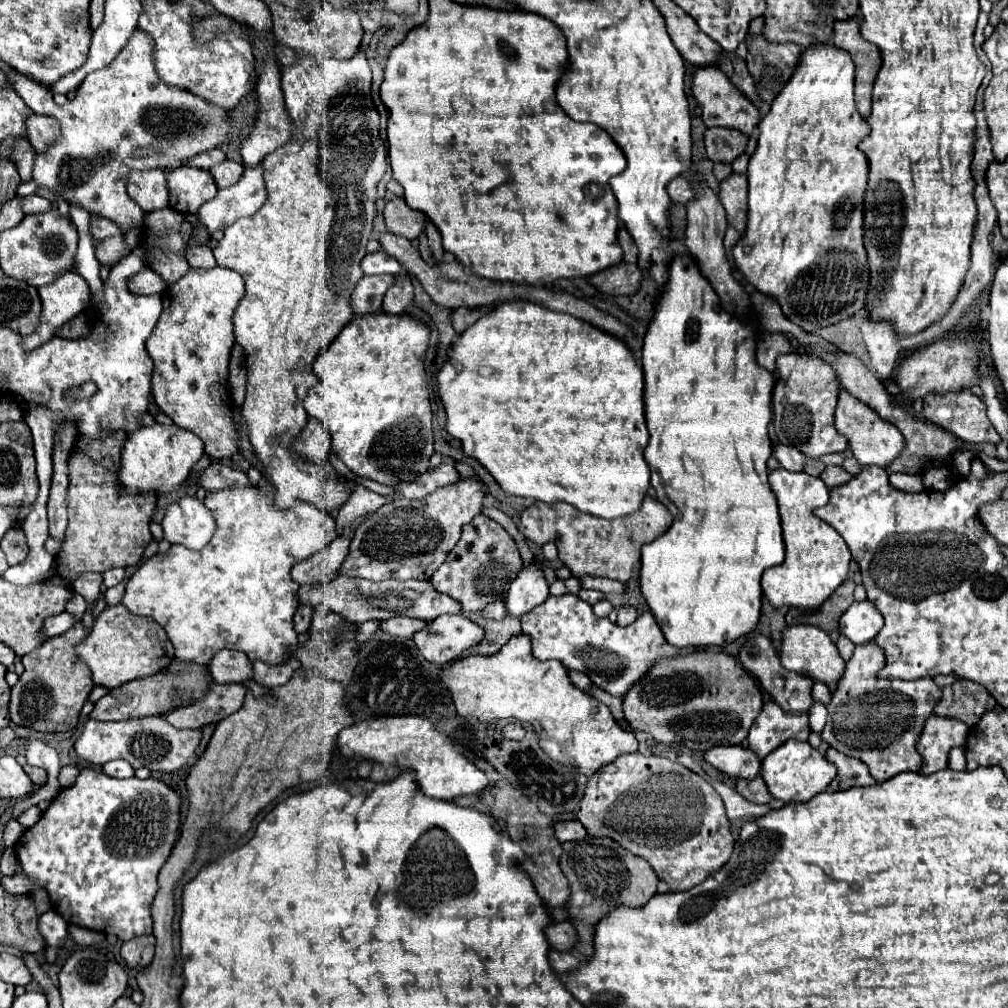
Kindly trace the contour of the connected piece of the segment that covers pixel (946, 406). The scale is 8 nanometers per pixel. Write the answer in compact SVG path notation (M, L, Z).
M969 389L949 391L945 395L927 393L923 413L925 413L925 419L929 423L955 433L961 441L967 441L967 443L999 443L999 435L997 435L997 431L993 429L993 425L987 419L985 403L981 403L981 399L975 393L971 393Z

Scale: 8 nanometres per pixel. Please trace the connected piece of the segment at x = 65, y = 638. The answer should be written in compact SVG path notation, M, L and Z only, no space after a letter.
M75 593L65 607L65 611L75 617L73 629L69 629L59 637L49 639L47 643L43 643L41 647L33 649L29 655L23 657L25 673L11 689L11 703L9 703L11 721L15 725L29 727L41 733L57 733L57 731L71 731L79 723L81 707L85 705L93 689L91 671L75 651L75 647L89 635L89 631L81 623L85 609L87 609L85 599L79 593Z

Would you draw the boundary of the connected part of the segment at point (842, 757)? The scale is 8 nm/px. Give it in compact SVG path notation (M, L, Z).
M833 747L827 749L827 759L837 767L837 779L839 779L839 789L851 789L851 787L869 787L875 785L877 781L871 777L867 765L861 759L849 757Z

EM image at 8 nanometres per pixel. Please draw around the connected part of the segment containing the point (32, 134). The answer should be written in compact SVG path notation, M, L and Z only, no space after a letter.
M31 113L29 119L25 121L27 125L27 137L29 143L33 145L33 149L37 153L47 151L49 145L53 145L61 133L59 129L59 121L49 117L49 115L39 115L39 113Z

